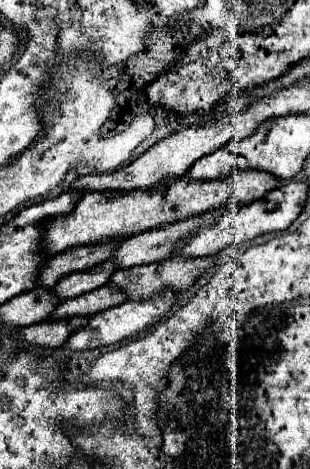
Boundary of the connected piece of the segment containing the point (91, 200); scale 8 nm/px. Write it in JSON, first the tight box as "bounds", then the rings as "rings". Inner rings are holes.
{"bounds":[44,171,280,255],"rings":[[[232,171],[224,179],[212,179],[212,181],[196,181],[188,175],[182,175],[182,179],[174,179],[174,183],[162,183],[162,187],[154,187],[154,191],[124,191],[118,195],[118,191],[108,191],[106,195],[82,195],[74,211],[62,219],[54,219],[44,233],[46,251],[50,255],[62,253],[76,245],[88,245],[98,243],[114,237],[130,237],[138,235],[150,229],[156,229],[166,223],[174,223],[180,219],[188,219],[192,215],[200,215],[218,207],[224,207],[228,203],[252,203],[254,199],[262,199],[262,195],[276,189],[280,183],[274,179],[274,175],[266,175],[266,171]]]}

